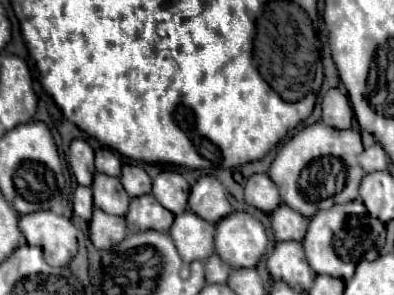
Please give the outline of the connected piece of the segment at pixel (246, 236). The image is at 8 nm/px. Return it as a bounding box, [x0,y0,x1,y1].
[216,213,266,269]

